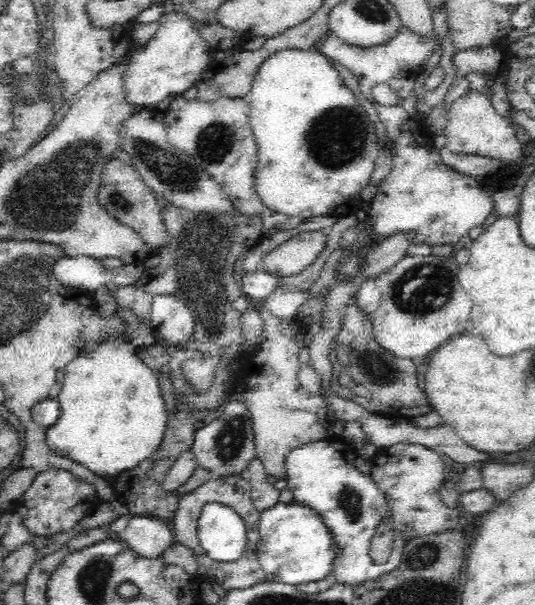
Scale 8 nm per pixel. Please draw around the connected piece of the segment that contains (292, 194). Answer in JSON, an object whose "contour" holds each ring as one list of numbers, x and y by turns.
{"contour":[[287,48,267,57,258,68,251,90,245,99,250,107,250,127,257,146,255,181,253,188,264,207,282,215,301,218,320,215,347,215,358,208,338,209,361,199,361,193,371,183,378,153,383,150,378,142,374,122,344,84,338,70,331,66,318,49,302,51]]}

